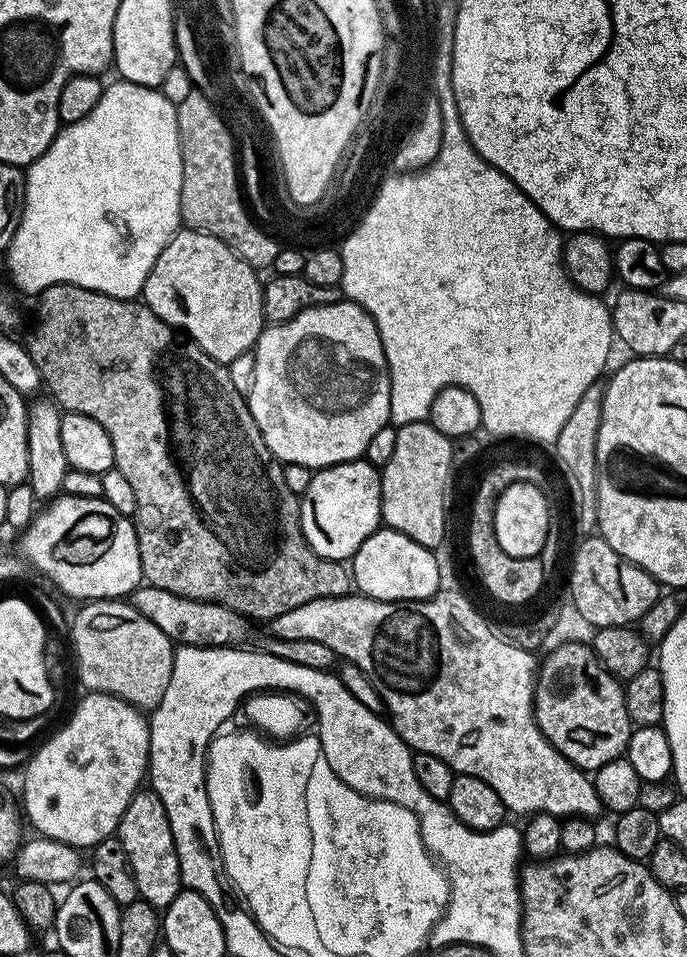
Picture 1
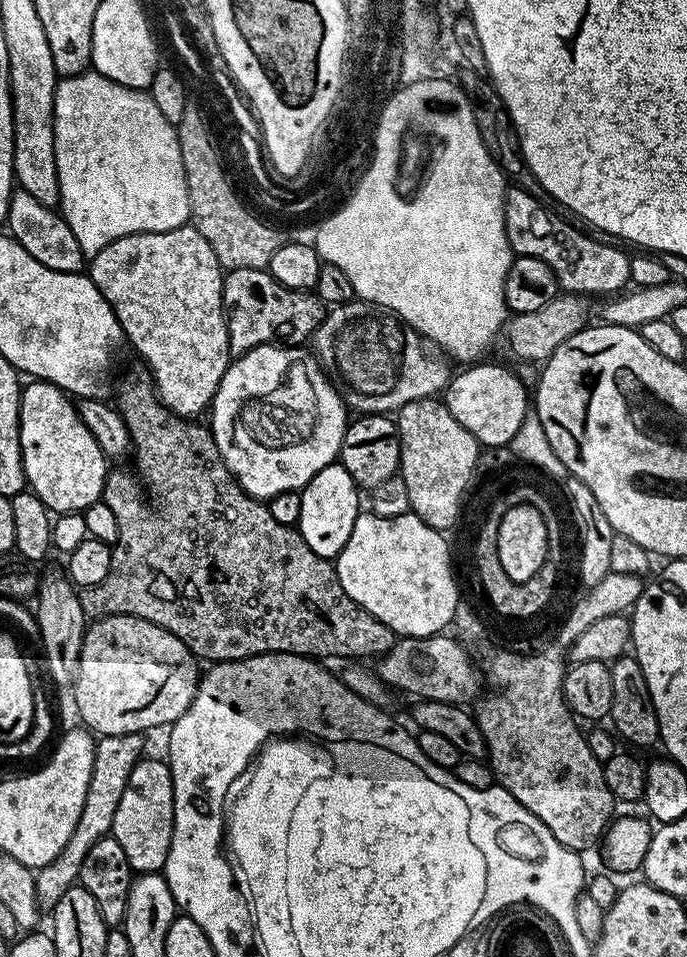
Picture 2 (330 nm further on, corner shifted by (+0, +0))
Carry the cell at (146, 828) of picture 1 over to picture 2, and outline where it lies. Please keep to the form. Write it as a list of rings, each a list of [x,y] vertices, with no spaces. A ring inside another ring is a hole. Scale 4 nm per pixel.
[[[141,758],[130,770],[128,789],[114,813],[111,836],[122,846],[133,873],[160,872],[164,867],[174,826],[174,786],[172,771],[163,759]]]

